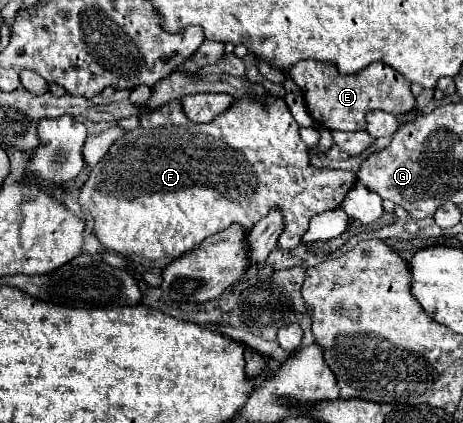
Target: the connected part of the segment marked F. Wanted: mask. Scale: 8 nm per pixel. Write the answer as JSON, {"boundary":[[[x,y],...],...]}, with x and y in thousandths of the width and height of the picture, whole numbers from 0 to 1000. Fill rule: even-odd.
{"boundary":[[[378,234],[378,239],[365,239],[361,248],[348,248],[339,253],[335,262],[313,262],[305,277],[300,277],[300,300],[292,310],[274,310],[261,329],[253,329],[231,366],[197,400],[197,414],[192,423],[184,428],[184,437],[175,442],[175,461],[171,461],[171,480],[201,508],[205,518],[205,556],[210,565],[240,593],[253,593],[257,603],[274,608],[274,612],[296,612],[300,622],[309,622],[313,631],[343,631],[352,636],[356,626],[365,626],[374,612],[391,608],[400,593],[417,589],[421,579],[430,579],[438,565],[473,551],[473,546],[486,546],[490,537],[499,537],[503,527],[516,527],[529,546],[546,541],[546,532],[577,513],[581,499],[590,494],[603,494],[607,508],[611,508],[611,551],[598,570],[598,584],[607,593],[629,593],[637,589],[646,574],[650,574],[650,560],[659,556],[663,546],[663,532],[667,532],[667,518],[685,504],[698,504],[698,499],[711,499],[711,494],[728,494],[737,485],[737,475],[745,470],[749,452],[767,437],[767,414],[758,404],[741,404],[732,400],[732,414],[711,400],[711,395],[676,395],[670,385],[672,364],[702,364],[719,343],[719,331],[713,310],[706,305],[693,305],[691,336],[685,348],[663,348],[650,324],[646,324],[646,296],[637,291],[637,281],[629,277],[629,262],[624,253],[607,239],[607,234],[577,234],[572,243],[555,243],[555,239],[538,239],[538,234],[516,234],[508,239],[503,253],[495,253],[486,267],[469,272],[456,291],[417,291],[408,286],[400,272],[395,272],[395,258],[391,258],[391,239]]]}

